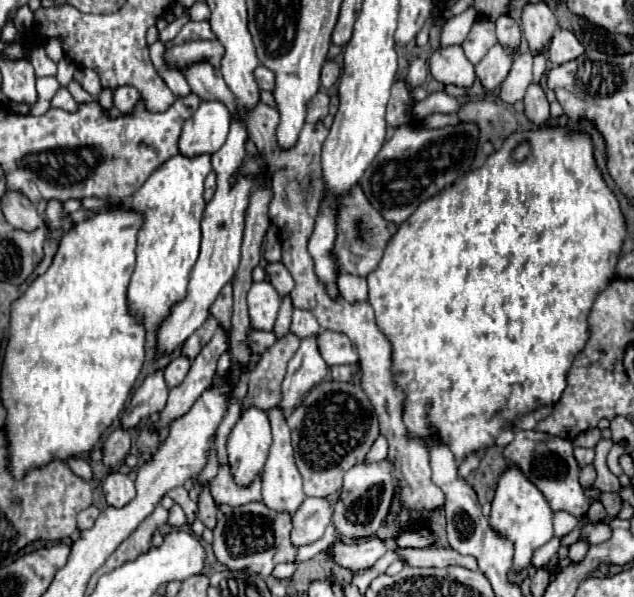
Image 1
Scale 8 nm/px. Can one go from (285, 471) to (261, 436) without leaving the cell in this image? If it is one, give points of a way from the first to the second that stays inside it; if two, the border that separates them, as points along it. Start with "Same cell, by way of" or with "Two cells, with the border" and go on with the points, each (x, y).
Two cells, with the border (261, 474), (263, 473), (269, 448), (272, 444), (272, 430), (267, 411)

